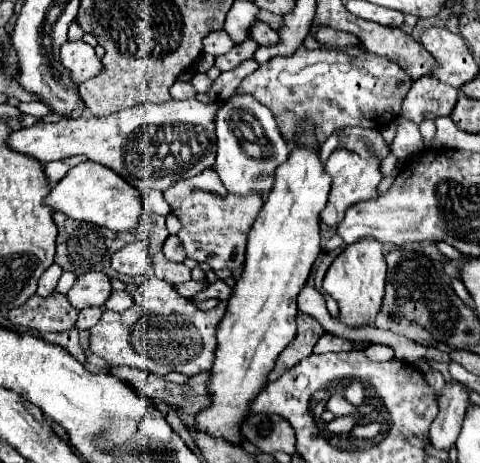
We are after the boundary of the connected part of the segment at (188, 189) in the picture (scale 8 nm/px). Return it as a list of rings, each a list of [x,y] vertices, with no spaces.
[[[207,169],[191,179],[175,183],[163,195],[171,207],[171,213],[183,223],[179,239],[189,259],[195,259],[199,263],[205,261],[215,271],[225,267],[237,269],[245,263],[247,233],[263,207],[263,199],[259,195],[239,197],[229,193],[213,169]]]

